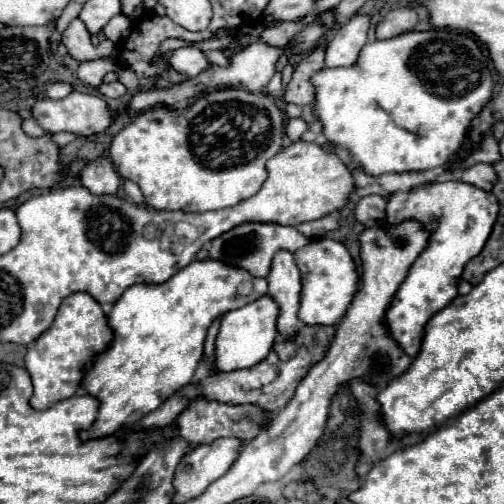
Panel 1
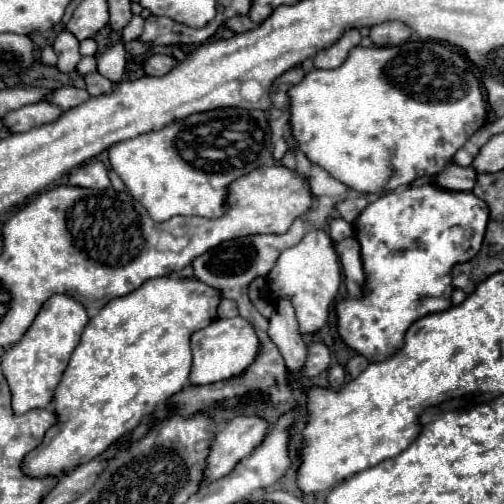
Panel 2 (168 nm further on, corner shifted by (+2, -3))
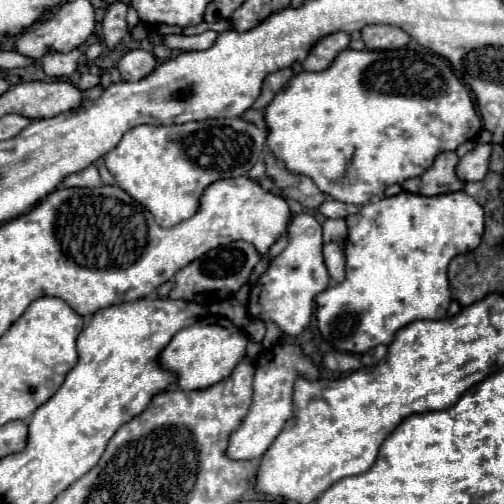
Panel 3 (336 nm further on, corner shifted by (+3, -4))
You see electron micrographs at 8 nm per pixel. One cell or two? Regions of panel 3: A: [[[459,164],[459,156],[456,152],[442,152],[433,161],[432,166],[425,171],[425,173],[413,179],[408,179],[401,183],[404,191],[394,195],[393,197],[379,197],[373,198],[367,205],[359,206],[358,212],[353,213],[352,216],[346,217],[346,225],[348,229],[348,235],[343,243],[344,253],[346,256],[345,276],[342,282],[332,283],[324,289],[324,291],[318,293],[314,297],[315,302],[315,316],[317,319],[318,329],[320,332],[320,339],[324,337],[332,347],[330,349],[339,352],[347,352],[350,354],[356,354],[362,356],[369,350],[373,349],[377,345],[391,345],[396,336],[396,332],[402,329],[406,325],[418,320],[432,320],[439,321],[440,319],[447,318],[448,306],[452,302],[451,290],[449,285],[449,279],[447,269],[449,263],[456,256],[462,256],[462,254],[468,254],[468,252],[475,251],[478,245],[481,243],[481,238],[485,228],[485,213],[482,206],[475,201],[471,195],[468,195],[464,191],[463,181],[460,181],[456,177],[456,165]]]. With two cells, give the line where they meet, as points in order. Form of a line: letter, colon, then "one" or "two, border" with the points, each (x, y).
A: two, border (463, 188), (458, 191), (444, 192), (438, 195), (415, 194), (407, 190), (404, 191)

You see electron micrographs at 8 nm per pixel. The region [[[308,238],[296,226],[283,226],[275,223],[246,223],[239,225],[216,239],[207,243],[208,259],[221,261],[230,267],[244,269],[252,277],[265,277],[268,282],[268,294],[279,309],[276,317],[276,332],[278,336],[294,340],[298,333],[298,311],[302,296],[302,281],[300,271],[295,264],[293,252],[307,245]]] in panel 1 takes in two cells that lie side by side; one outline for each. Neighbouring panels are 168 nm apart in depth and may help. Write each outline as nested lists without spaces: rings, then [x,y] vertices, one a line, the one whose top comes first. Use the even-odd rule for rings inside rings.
[[[246,223],[239,225],[216,239],[207,243],[208,259],[221,261],[230,267],[244,269],[252,277],[265,277],[271,269],[272,259],[278,251],[285,250],[293,253],[307,245],[308,238],[296,228],[296,226],[283,226],[275,223]]]
[[[278,251],[272,259],[271,270],[266,280],[268,294],[279,309],[276,332],[278,336],[287,340],[294,340],[300,323],[298,311],[302,296],[302,281],[293,253]]]

